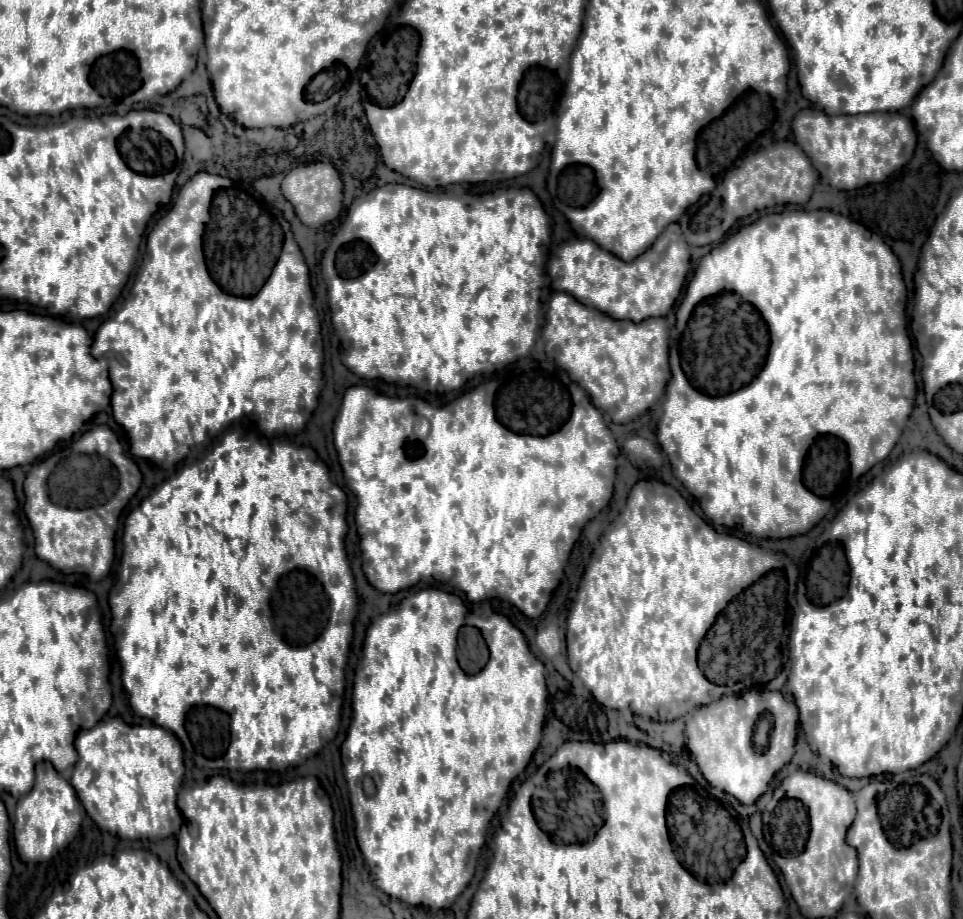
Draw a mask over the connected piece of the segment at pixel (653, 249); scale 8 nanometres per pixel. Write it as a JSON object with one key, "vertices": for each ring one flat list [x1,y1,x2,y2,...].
{"vertices":[[670,224,656,242,632,262,624,262,590,238,572,238,554,246,548,259,548,276,552,290,568,290,580,302,596,306,612,314,612,318,628,318,640,322,650,316,666,316,680,296,682,284,690,268,688,242,678,224]]}

